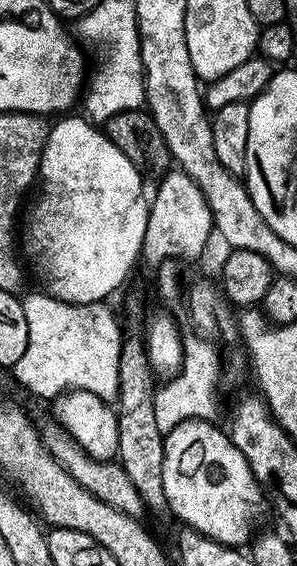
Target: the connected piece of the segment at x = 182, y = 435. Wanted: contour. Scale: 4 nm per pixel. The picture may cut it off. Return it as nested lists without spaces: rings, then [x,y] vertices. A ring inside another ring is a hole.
[[[184,420],[164,433],[165,502],[168,511],[182,520],[182,525],[220,544],[245,546],[250,543],[253,527],[261,516],[263,490],[257,485],[255,474],[251,474],[247,458],[239,454],[228,435],[215,425],[208,420]]]

